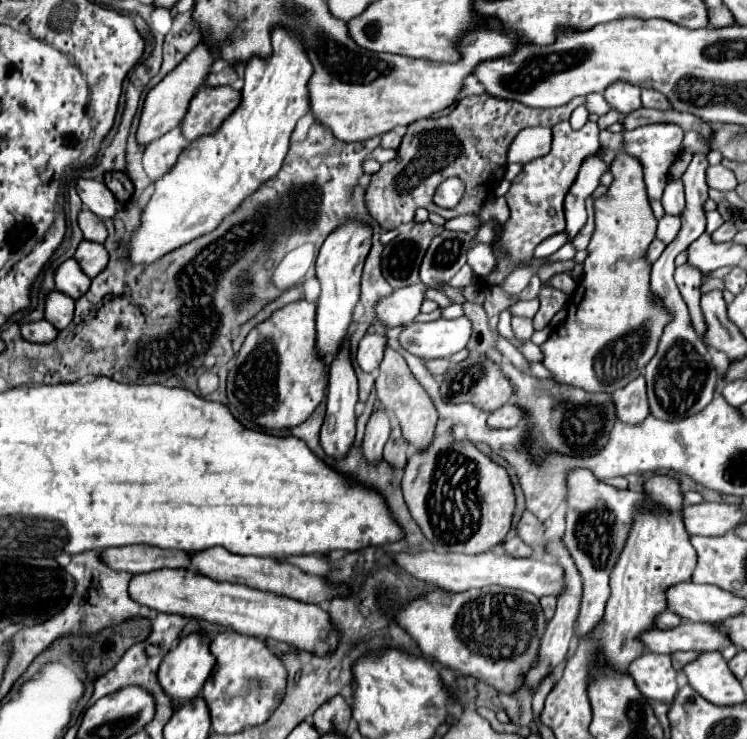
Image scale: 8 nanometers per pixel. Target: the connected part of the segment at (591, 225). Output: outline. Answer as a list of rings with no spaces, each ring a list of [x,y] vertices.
[[[589,196],[589,198],[585,200],[585,208],[587,208],[587,222],[585,222],[585,226],[581,228],[581,232],[573,238],[573,244],[575,244],[577,250],[585,250],[585,246],[589,244],[591,234],[593,234],[593,230],[595,230],[595,220],[593,220],[593,196]]]

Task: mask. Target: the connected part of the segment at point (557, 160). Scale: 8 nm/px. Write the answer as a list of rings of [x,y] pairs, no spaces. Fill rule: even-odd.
[[[561,122],[561,124],[553,126],[551,152],[527,162],[523,166],[521,174],[511,182],[509,192],[505,194],[511,214],[509,214],[509,220],[501,226],[497,240],[493,242],[493,246],[501,248],[505,252],[505,256],[497,258],[497,266],[491,274],[479,278],[485,288],[501,286],[513,270],[529,266],[529,262],[533,260],[535,246],[541,240],[545,240],[547,236],[565,230],[565,216],[563,216],[565,194],[571,188],[571,184],[575,182],[581,162],[599,150],[601,150],[601,144],[599,144],[599,127],[596,122],[587,122],[581,130],[573,130],[569,126],[569,122]],[[549,208],[555,210],[555,216],[547,214]]]

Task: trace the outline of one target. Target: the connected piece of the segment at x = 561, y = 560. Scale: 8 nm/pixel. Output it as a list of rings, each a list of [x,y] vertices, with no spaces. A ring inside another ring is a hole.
[[[549,542],[547,544],[547,554],[553,554],[557,558],[557,564],[561,564],[565,568],[565,592],[557,598],[557,610],[555,610],[555,616],[549,620],[547,624],[547,630],[541,638],[541,644],[539,644],[539,654],[537,654],[537,660],[535,664],[525,672],[525,686],[527,688],[537,688],[541,684],[541,680],[553,672],[553,668],[557,664],[561,664],[565,660],[565,654],[567,654],[567,648],[569,648],[569,640],[573,638],[575,634],[575,620],[577,620],[577,614],[579,614],[579,602],[581,602],[581,592],[583,592],[583,584],[581,584],[581,576],[567,552],[567,548],[563,546],[563,542]]]

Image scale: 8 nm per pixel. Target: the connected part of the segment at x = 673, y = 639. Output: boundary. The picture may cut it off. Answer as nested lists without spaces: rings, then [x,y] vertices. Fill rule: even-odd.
[[[681,624],[671,630],[645,630],[639,634],[639,642],[645,646],[645,650],[655,654],[673,654],[677,650],[723,650],[729,646],[729,640],[725,636],[717,636],[713,630],[713,624]]]

